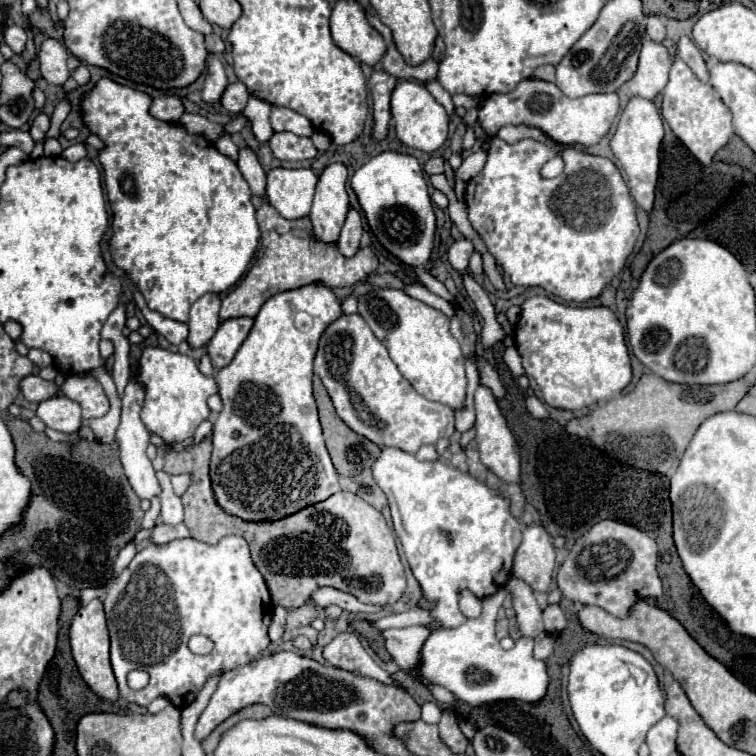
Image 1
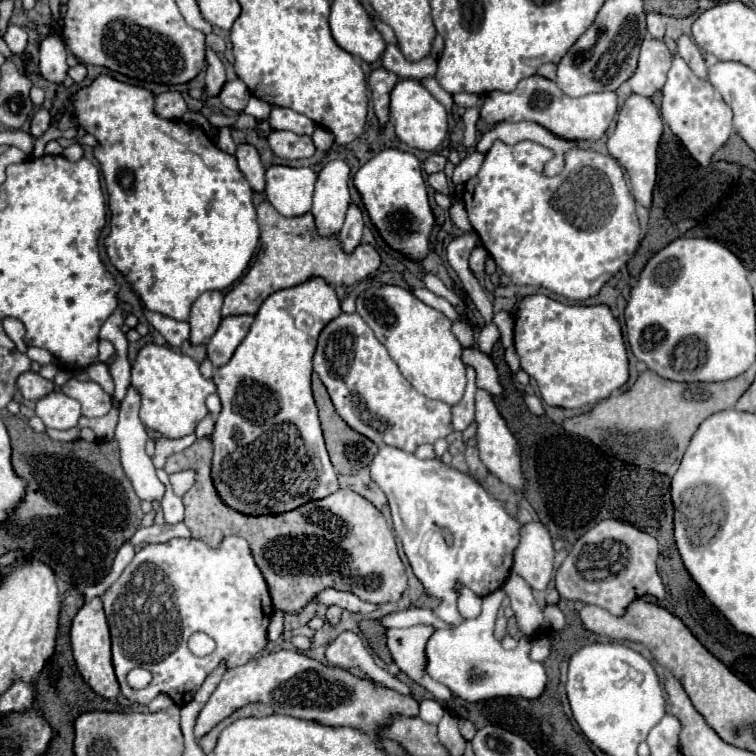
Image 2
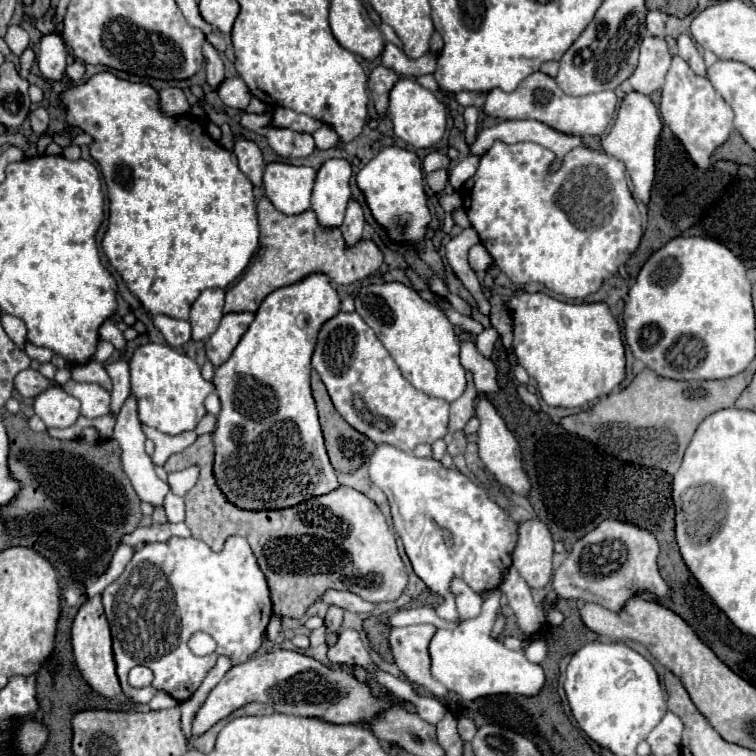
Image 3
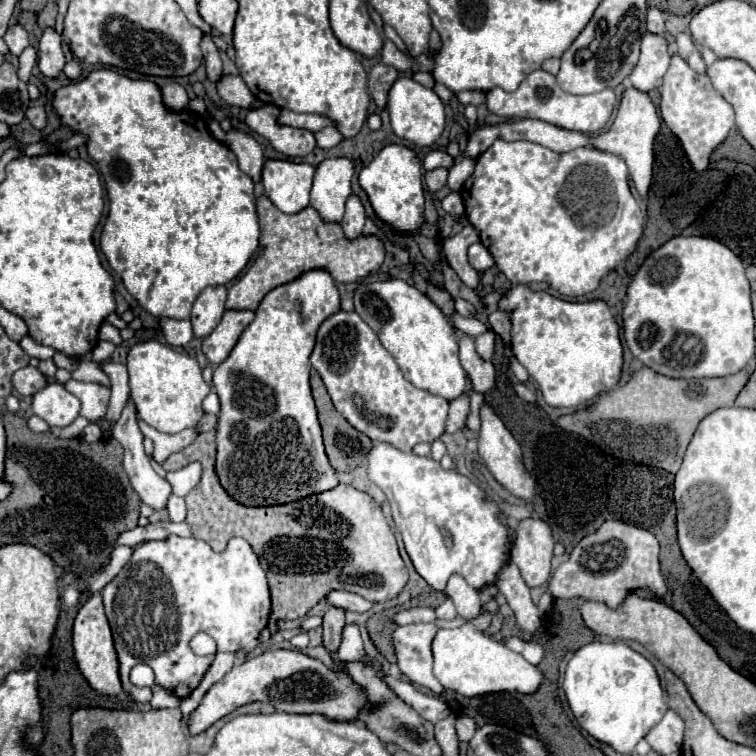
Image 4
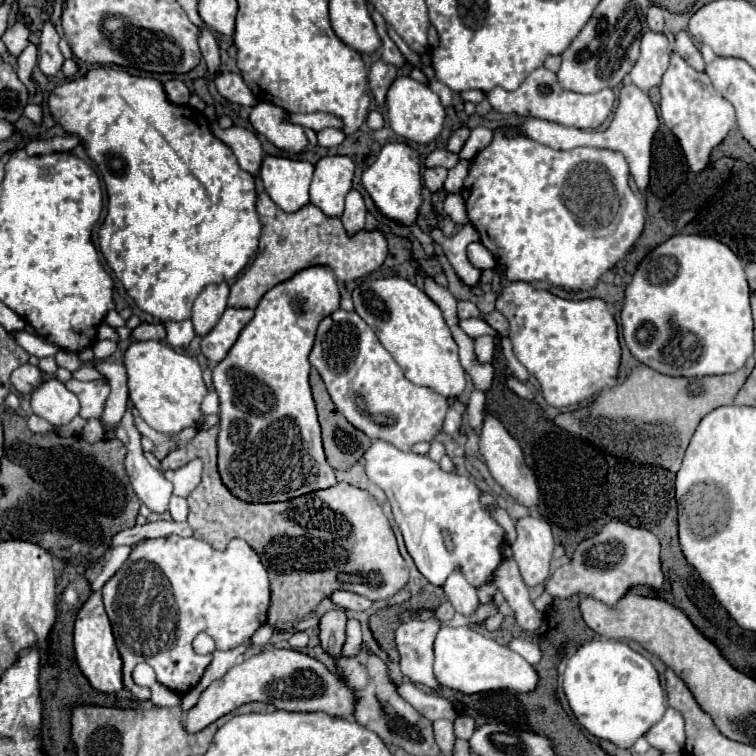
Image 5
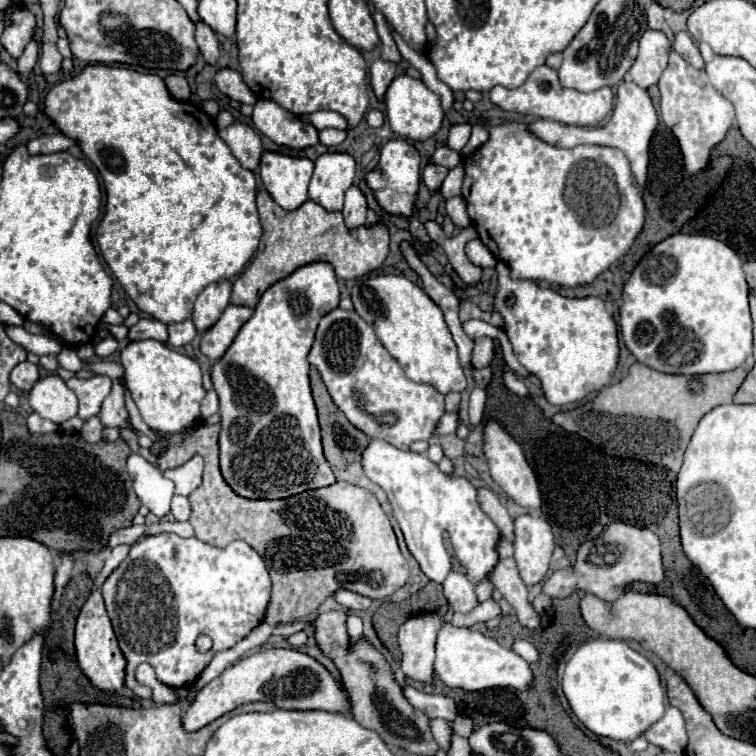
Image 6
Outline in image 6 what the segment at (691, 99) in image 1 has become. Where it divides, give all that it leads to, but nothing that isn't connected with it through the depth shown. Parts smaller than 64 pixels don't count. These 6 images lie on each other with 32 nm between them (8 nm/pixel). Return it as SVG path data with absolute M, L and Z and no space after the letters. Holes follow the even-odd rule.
M674 50L670 52L668 68L664 70L660 82L658 82L662 100L660 100L660 116L662 122L674 132L678 138L682 156L684 156L684 168L688 174L700 172L710 158L710 150L720 144L726 136L726 132L734 126L734 108L732 104L716 90L712 88L708 74L704 70L692 68L680 54Z

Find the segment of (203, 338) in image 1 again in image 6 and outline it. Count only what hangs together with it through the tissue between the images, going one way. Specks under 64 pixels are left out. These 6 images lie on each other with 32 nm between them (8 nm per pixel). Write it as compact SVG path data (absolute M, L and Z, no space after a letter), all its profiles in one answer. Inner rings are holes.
M228 280L210 284L200 292L200 296L194 302L194 314L192 314L192 322L198 332L206 332L210 326L218 322L220 314L228 306L230 292L232 292L232 284Z

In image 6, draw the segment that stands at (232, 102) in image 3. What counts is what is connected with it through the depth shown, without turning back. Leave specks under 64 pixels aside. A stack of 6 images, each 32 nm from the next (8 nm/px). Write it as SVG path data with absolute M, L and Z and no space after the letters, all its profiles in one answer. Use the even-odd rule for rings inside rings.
M230 68L218 70L214 76L214 84L230 100L236 100L242 104L252 104L252 106L256 104L256 96L250 92L250 88L244 84L240 72L236 72L236 70L230 70Z

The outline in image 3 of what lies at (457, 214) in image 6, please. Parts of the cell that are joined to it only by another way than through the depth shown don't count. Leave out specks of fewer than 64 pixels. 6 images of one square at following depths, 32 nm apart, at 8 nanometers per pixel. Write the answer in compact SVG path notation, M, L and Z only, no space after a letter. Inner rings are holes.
M442 194L442 196L438 196L438 204L440 204L446 212L452 212L452 210L460 204L460 196L458 196L458 194Z

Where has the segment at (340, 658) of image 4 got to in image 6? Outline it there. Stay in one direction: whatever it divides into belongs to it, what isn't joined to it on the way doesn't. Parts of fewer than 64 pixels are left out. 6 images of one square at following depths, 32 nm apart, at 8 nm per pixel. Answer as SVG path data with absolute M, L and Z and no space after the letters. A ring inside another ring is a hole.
M348 616L348 636L350 644L356 644L362 638L362 620L358 616Z

